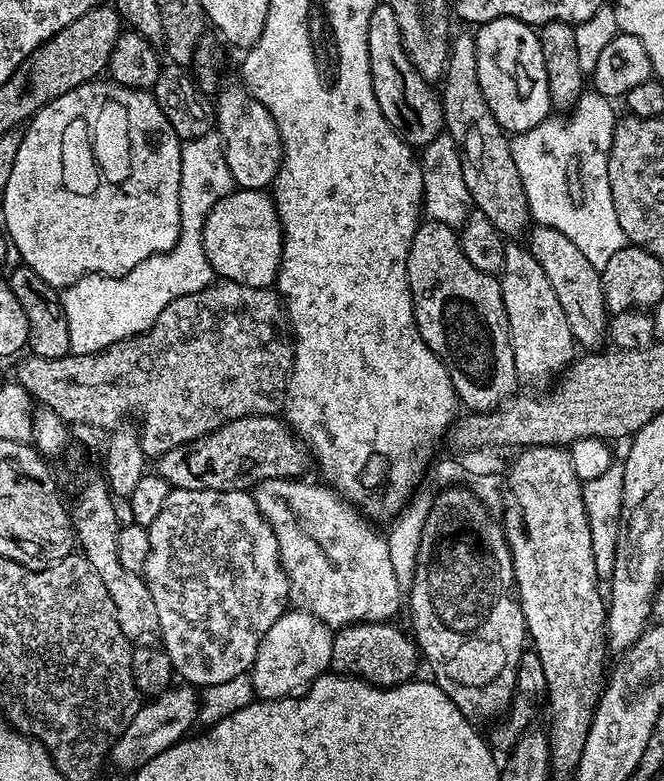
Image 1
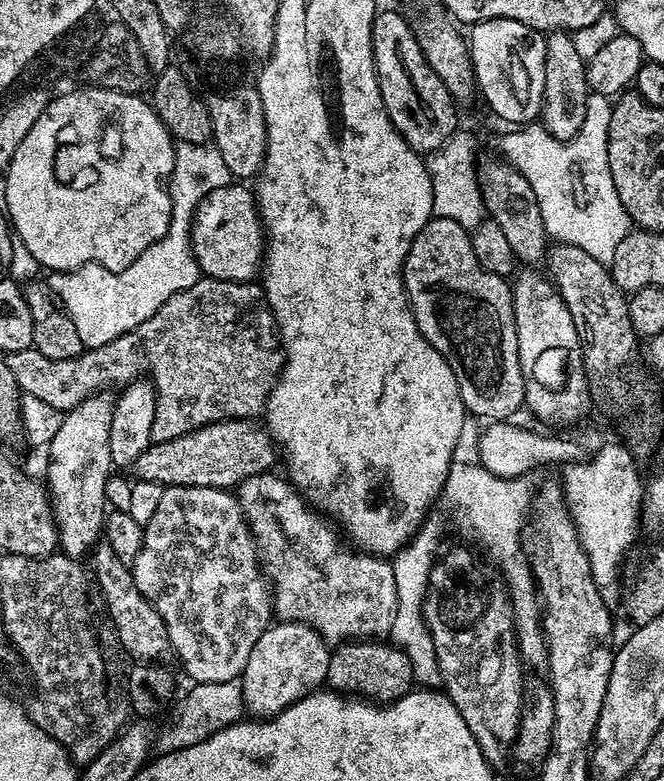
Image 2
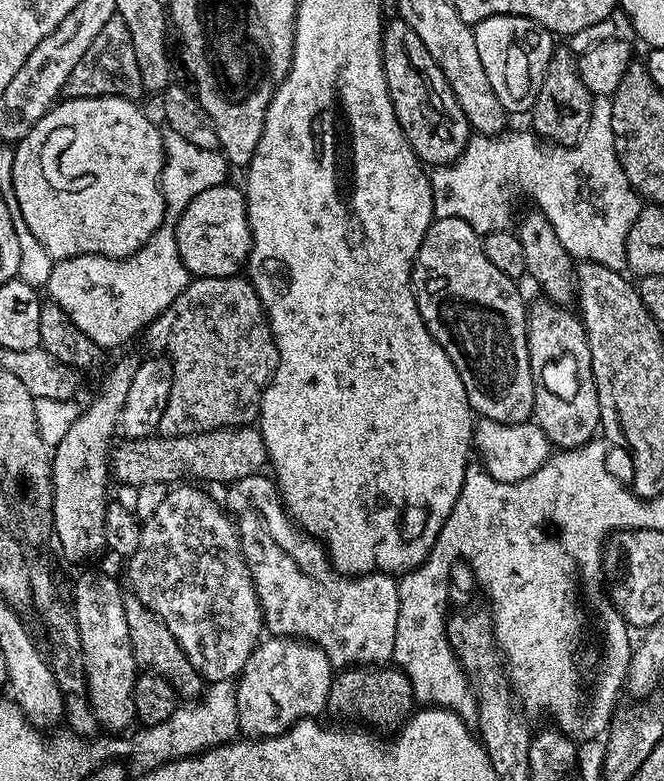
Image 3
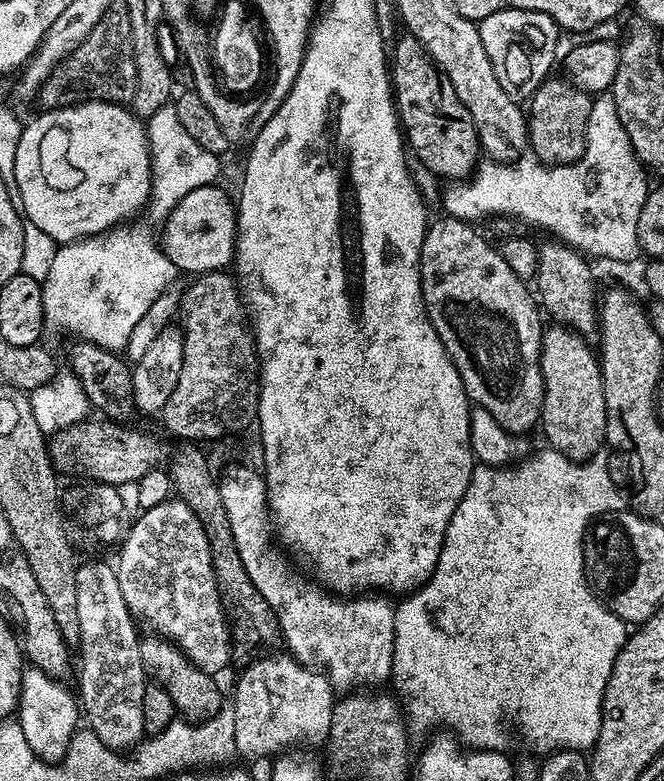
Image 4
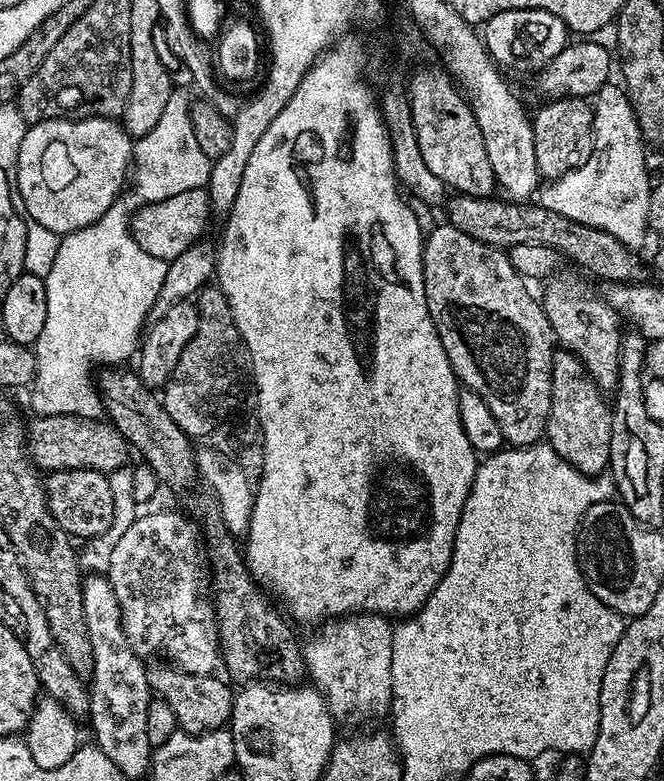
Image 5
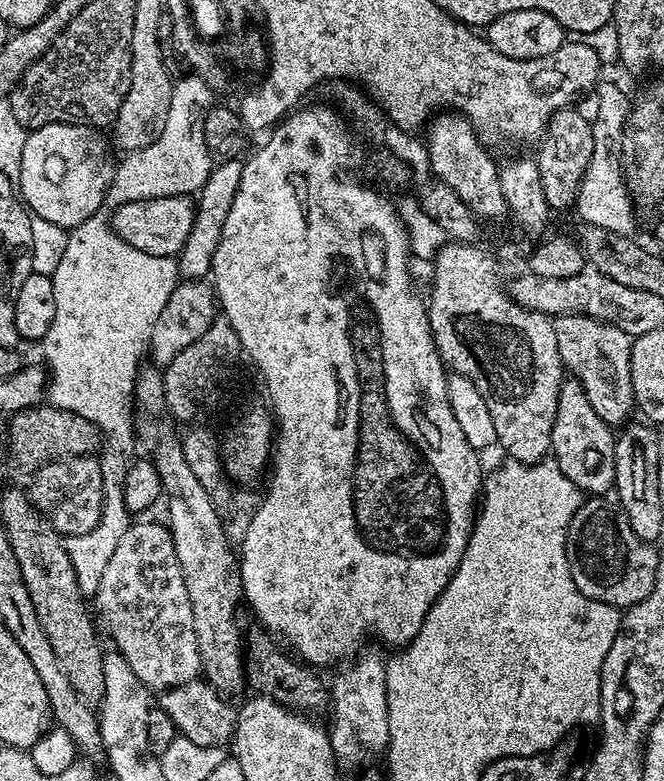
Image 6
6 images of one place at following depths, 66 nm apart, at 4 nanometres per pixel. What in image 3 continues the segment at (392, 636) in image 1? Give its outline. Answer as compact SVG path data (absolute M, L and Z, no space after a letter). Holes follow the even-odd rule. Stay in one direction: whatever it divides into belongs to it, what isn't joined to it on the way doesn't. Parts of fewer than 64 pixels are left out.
M395 666L345 667L333 675L327 707L372 730L399 729L414 711L410 678L406 678L406 674Z

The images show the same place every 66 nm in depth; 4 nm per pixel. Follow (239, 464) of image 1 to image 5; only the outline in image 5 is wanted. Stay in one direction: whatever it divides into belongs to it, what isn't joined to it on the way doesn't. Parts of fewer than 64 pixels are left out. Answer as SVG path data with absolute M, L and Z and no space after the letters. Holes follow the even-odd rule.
M36 416L27 425L28 451L37 469L45 473L66 470L94 470L111 474L129 462L130 445L112 423L85 416Z

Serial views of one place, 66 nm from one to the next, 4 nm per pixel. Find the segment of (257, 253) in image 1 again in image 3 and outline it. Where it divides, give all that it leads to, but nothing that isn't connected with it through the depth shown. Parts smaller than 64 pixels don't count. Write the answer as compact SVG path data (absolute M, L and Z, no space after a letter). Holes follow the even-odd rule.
M232 182L219 185L220 192L202 190L190 202L184 211L184 217L176 228L184 228L184 244L188 244L188 236L196 236L196 244L204 244L204 248L212 248L212 252L200 252L200 256L181 256L180 260L188 267L193 277L202 276L235 276L248 263L248 255L252 249L252 235L248 225L248 207L244 201L244 193ZM216 200L220 200L220 208L216 208ZM220 212L220 232L216 232L216 216ZM192 228L192 232L188 232ZM216 240L220 240L220 256L216 256Z

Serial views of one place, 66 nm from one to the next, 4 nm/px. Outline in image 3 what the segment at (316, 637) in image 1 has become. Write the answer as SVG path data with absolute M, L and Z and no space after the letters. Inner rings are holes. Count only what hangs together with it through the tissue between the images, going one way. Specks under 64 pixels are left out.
M270 636L263 639L257 643L235 683L240 732L251 739L264 739L266 736L284 733L299 720L319 717L327 709L333 675L334 666L326 658L325 652L307 640L291 636Z

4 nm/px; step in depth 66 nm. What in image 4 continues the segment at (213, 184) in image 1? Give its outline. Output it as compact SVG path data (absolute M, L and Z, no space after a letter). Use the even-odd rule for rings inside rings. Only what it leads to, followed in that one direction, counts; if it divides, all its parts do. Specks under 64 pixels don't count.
M171 103L164 104L152 116L147 117L148 149L152 155L152 195L150 212L159 218L168 215L176 203L182 201L190 190L201 188L207 184L216 184L220 179L221 157L210 154L186 134L182 122L178 122L178 114ZM117 226L111 232L102 232L99 236L87 236L85 240L73 240L71 244L62 244L57 247L54 254L54 262L51 263L50 274L46 276L42 283L44 289L44 293L42 294L44 319L51 327L53 324L56 328L65 328L66 331L73 332L73 337L89 340L90 343L96 343L100 347L111 350L127 349L128 339L132 331L134 331L134 325L141 320L142 314L146 314L146 310L150 310L150 306L158 298L158 294L162 294L167 288L173 287L175 280L172 279L178 276L176 265L170 262L170 258L164 253L156 236L152 237L144 228L128 227L132 226Z

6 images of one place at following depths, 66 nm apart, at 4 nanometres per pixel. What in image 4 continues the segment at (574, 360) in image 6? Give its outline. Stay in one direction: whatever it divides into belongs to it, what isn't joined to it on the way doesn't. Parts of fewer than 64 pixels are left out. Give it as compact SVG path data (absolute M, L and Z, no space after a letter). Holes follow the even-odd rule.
M563 242L552 243L556 244L540 244L535 249L534 288L536 284L539 303L547 315L549 312L556 319L553 321L585 338L595 337L598 332L598 292L596 296L596 280L592 277L591 266L588 265L591 263L575 248L570 248Z

